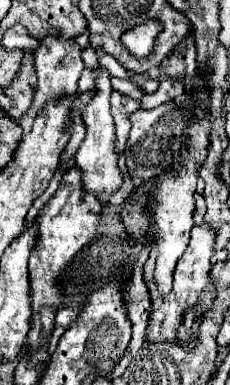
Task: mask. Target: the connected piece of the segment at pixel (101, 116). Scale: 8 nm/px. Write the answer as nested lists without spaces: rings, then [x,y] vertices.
[[[102,70],[98,74],[98,80],[94,84],[96,96],[86,104],[82,116],[84,116],[84,124],[86,124],[86,136],[76,152],[76,166],[82,168],[84,172],[84,188],[88,192],[94,192],[98,196],[98,200],[102,204],[108,202],[108,196],[112,192],[116,192],[122,184],[122,174],[118,168],[118,154],[114,152],[114,120],[110,114],[110,74],[108,70]]]

